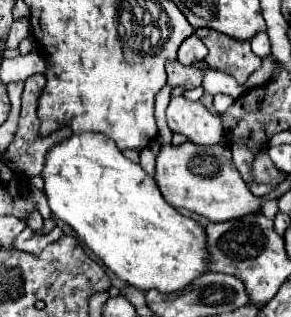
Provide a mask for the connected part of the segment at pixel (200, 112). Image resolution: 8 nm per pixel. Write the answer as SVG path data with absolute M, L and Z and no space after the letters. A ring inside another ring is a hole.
M174 96L166 108L166 120L172 132L184 134L194 144L218 144L224 128L200 100L192 102L184 96Z

